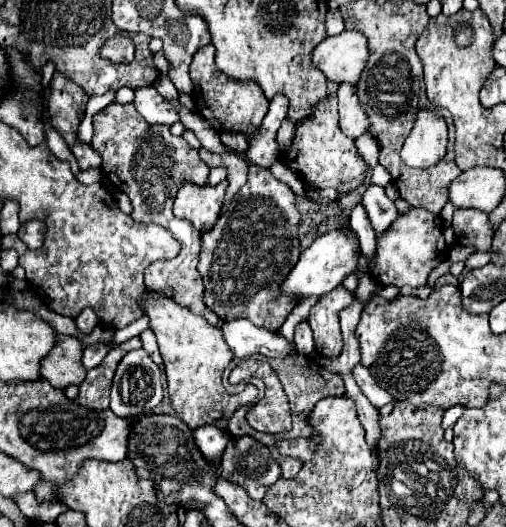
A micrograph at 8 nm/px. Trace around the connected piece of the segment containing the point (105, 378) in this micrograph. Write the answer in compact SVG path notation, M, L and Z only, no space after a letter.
M132 337L128 341L124 341L122 345L116 345L108 351L108 355L104 357L102 365L94 367L88 371L86 381L80 385L80 397L76 399L80 405L90 407L90 409L108 409L110 405L110 387L112 387L112 377L114 371L120 363L120 359L132 351L132 349L140 349L142 341L140 337Z

